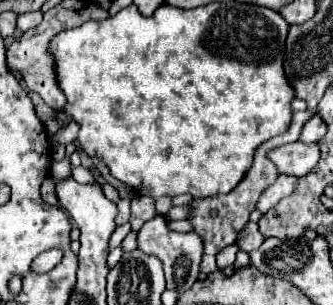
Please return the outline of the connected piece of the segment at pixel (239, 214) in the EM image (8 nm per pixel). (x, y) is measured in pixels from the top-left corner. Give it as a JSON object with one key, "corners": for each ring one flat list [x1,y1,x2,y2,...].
{"corners":[[294,111,292,113,292,121,290,121,290,127,284,135,278,135,278,137,272,137,268,139,266,143,262,143,258,149,256,149,256,159,252,163,252,167,248,169,248,175,244,175,244,179,240,181,240,185,236,185,228,195,214,195,212,199,196,199,192,201,192,225,194,225,194,231,204,239,204,257,202,257,200,271,209,274,215,272,217,269,216,255,218,251,222,251,225,247,234,245,236,243,236,237,238,233,242,231,242,227,248,223,248,217,250,213,254,211,254,205,258,201,258,195,276,181,278,177,278,171,276,167,270,163,270,159,266,157,266,153,278,145,286,145,286,143,292,143,292,141,298,141,300,137,300,129,302,125,312,117,316,115,316,111]]}

